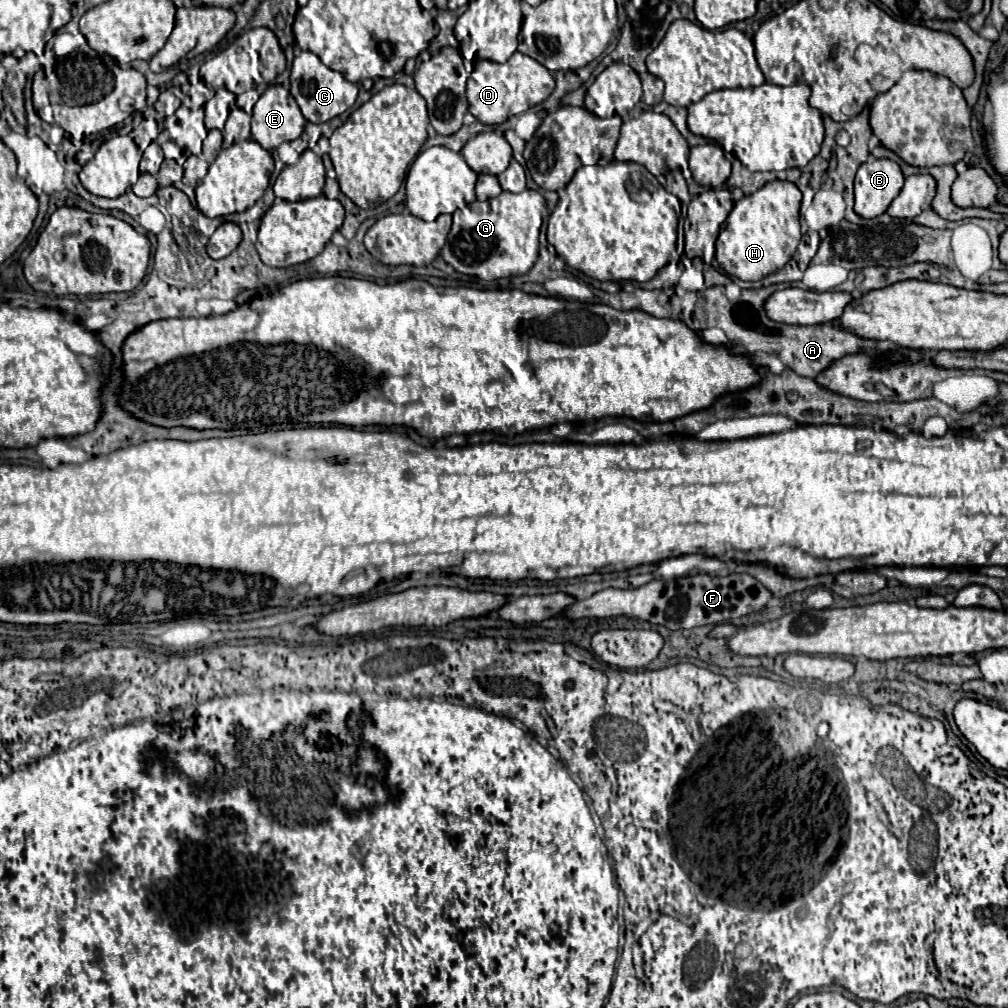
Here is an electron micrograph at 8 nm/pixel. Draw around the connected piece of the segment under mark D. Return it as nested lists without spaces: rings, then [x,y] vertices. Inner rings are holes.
[[[514,53],[506,63],[477,60],[466,84],[468,110],[484,125],[498,125],[512,115],[524,113],[542,103],[554,91],[554,77],[550,71],[524,53]]]

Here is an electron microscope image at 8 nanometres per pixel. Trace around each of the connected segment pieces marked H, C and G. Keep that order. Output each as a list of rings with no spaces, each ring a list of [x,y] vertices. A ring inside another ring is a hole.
[[[770,181],[756,193],[736,201],[716,239],[716,261],[720,267],[742,281],[760,281],[782,269],[800,243],[800,201],[802,193],[790,181]]]
[[[302,51],[294,63],[290,73],[290,95],[296,99],[302,115],[310,123],[324,123],[336,115],[342,115],[350,109],[358,97],[358,87],[342,77],[342,73],[328,69],[314,53]]]
[[[532,189],[522,193],[502,191],[492,201],[474,201],[466,209],[454,213],[454,223],[442,247],[442,259],[458,273],[472,275],[484,281],[494,281],[512,275],[524,275],[532,269],[538,257],[538,235],[546,199]]]

